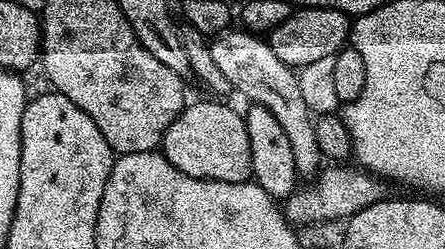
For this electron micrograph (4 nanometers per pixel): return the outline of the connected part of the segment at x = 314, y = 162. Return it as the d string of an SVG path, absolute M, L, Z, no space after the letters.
M230 29L223 32L209 43L209 49L212 60L227 77L236 94L250 99L248 101L250 104L271 109L275 121L279 121L283 133L287 133L287 141L291 141L291 153L298 176L302 180L309 181L320 175L323 170L323 156L319 149L319 141L315 141L313 128L315 115L303 101L298 72L283 61L279 61L279 57L275 57L275 53L264 38L244 29Z

